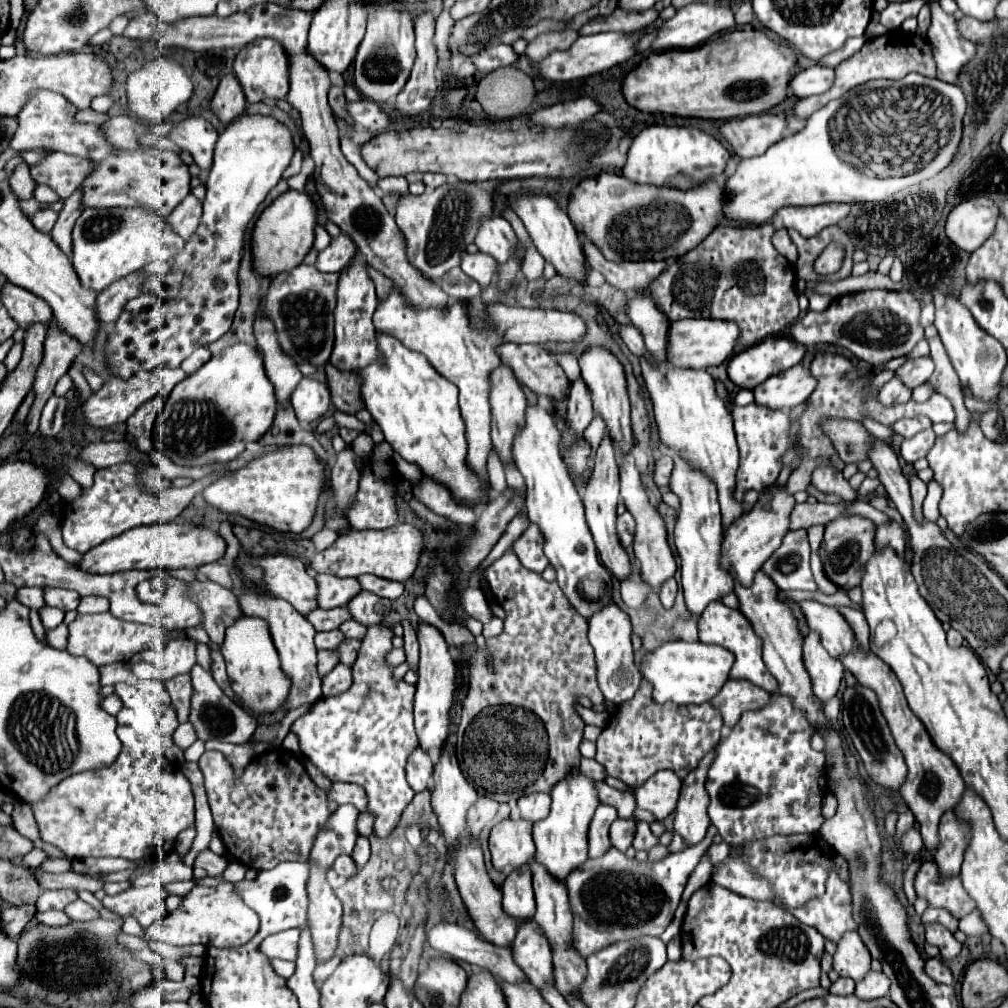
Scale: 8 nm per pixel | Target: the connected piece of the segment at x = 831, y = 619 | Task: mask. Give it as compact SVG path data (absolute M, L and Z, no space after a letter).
M801 601L801 609L807 617L809 629L817 629L821 633L821 643L833 659L839 659L853 649L855 633L835 607L827 607L817 601Z

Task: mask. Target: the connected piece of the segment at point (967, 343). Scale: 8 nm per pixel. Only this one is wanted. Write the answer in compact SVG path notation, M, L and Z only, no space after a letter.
M947 297L945 307L935 313L935 327L943 339L943 345L947 349L947 355L953 363L953 369L961 385L967 387L975 399L989 403L989 405L997 405L999 393L1001 393L1001 373L1007 365L1007 355L1005 355L1003 345L999 345L985 331L977 329L967 309L955 297Z

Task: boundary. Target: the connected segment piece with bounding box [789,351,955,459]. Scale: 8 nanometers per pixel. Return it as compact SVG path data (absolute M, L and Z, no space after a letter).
M817 351L813 361L811 361L811 367L809 367L809 373L817 379L817 389L809 395L809 399L805 401L807 407L805 411L797 417L797 419L791 419L791 427L789 427L789 437L791 437L791 447L801 451L803 457L825 457L825 459L831 459L831 457L837 457L837 451L831 443L831 439L823 433L821 429L821 423L825 419L851 419L851 421L863 421L865 417L877 421L877 423L883 423L883 425L893 425L895 421L903 419L903 417L917 417L917 415L925 415L929 417L933 423L939 423L939 421L947 421L947 423L953 423L955 421L955 413L953 413L953 407L949 405L949 399L943 397L941 393L933 393L925 403L915 403L915 401L907 401L907 403L893 403L893 405L881 405L881 401L877 399L877 391L871 391L871 393L865 393L865 389L871 385L871 377L865 377L861 375L857 381L851 381L851 379L845 379L845 375L849 371L853 371L855 365L843 357L843 355L835 355L835 353L823 353L823 351Z

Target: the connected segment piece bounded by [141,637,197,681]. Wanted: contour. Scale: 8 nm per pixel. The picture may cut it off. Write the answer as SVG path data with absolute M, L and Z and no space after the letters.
M171 639L161 651L147 651L145 655L141 655L141 659L153 663L159 669L161 679L167 681L179 673L189 673L195 667L195 649L195 639Z

